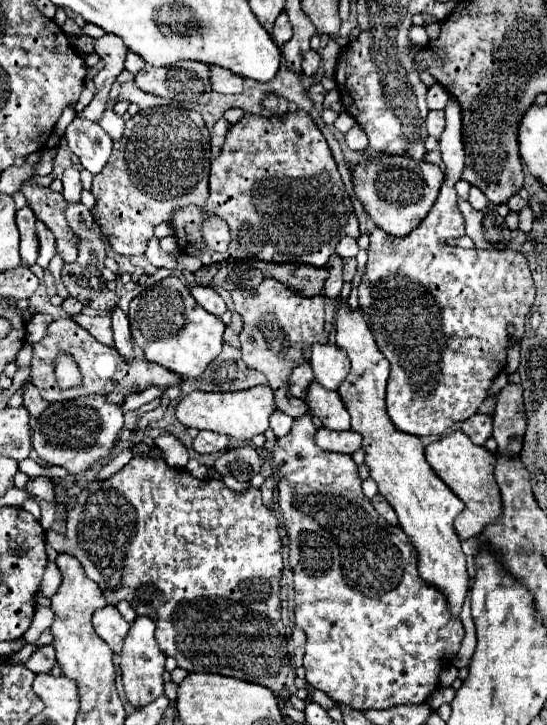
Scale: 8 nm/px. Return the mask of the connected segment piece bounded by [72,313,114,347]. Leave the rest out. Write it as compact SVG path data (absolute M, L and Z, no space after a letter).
M78 313L78 315L74 315L72 319L74 319L78 325L82 325L96 341L100 341L100 343L112 347L114 341L110 341L110 317L108 317L108 315L106 315L106 317L102 317L102 315L88 317L88 315L84 315L84 313Z

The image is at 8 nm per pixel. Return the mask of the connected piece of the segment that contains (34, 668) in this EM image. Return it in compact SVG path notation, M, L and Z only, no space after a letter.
M44 645L40 649L36 649L32 653L32 657L24 663L32 673L50 673L50 669L54 667L56 657L54 657L54 647L52 645Z

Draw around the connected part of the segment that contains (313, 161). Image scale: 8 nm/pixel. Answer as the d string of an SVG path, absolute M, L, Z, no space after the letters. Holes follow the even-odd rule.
M304 109L288 111L284 117L248 113L232 125L222 153L212 159L210 195L204 207L178 209L172 227L180 251L198 257L204 265L252 257L324 267L342 237L360 237L358 219L330 147ZM206 215L218 215L228 223L230 245L224 253L204 245L202 223Z

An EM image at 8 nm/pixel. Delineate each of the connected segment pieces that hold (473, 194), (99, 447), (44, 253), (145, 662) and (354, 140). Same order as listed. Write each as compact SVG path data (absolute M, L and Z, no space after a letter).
M470 187L470 195L468 195L468 203L474 207L474 209L486 209L490 203L486 203L482 191L478 187Z
M96 393L96 395L86 395L86 397L78 397L78 399L70 399L70 401L60 401L60 403L48 405L46 411L38 417L36 431L32 431L32 447L46 465L60 465L68 473L78 475L78 473L88 471L96 461L110 455L122 425L124 425L122 407L110 403L104 395Z
M38 219L36 221L36 231L38 231L38 239L40 239L40 255L38 255L38 265L42 267L42 269L46 269L48 267L48 263L50 263L50 259L56 255L56 249L54 249L54 235L52 235L52 231Z
M136 617L136 621L132 623L126 639L124 639L124 647L120 653L120 671L122 671L122 683L124 683L124 691L128 701L140 709L148 703L152 703L156 697L162 695L164 691L164 683L162 683L162 673L164 673L164 661L166 655L160 651L158 641L156 641L156 623L150 617Z
M352 127L352 129L346 133L346 137L348 137L350 149L354 149L354 151L364 151L366 145L368 145L368 139L366 139L366 133L364 133L362 127Z

